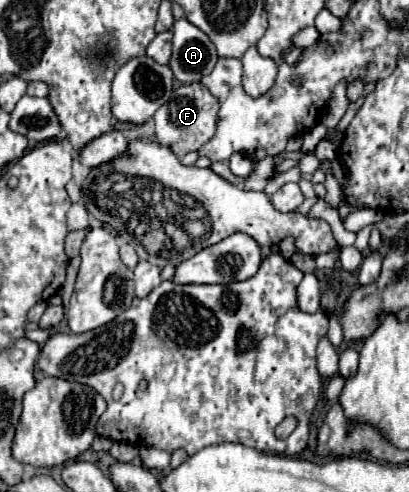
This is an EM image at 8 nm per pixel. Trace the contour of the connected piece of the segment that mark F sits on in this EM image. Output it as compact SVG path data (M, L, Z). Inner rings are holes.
M201 83L181 85L173 91L171 101L163 103L155 113L155 135L163 145L171 145L171 151L177 157L187 155L189 151L199 151L213 135L215 135L215 117L217 117L219 101L211 95L211 91Z

